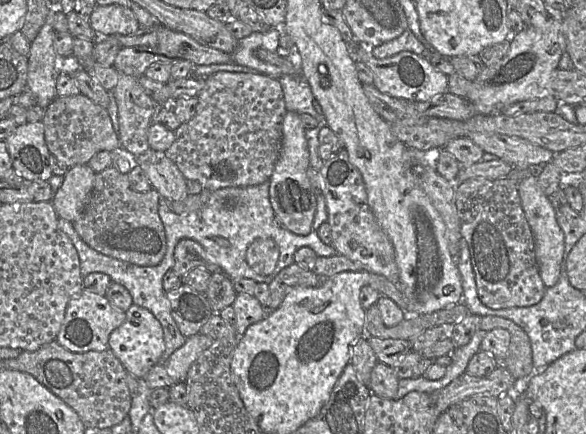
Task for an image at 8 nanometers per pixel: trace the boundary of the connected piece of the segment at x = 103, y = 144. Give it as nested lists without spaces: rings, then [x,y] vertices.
[[[80,93],[66,97],[57,96],[45,108],[41,122],[49,153],[67,168],[87,164],[100,151],[118,153],[121,147],[107,109]]]

